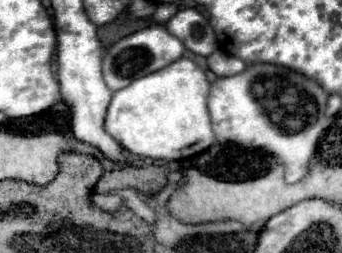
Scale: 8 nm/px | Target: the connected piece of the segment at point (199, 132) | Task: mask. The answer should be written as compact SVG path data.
M182 57L178 63L144 75L130 87L116 91L108 107L106 131L134 155L164 161L188 159L218 142L206 107L208 89L210 83L204 71L194 61Z

